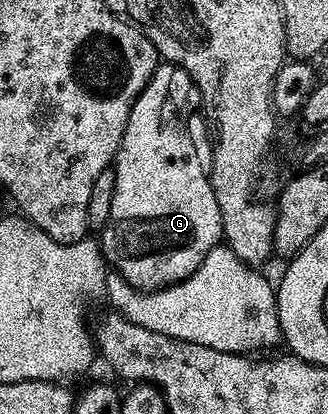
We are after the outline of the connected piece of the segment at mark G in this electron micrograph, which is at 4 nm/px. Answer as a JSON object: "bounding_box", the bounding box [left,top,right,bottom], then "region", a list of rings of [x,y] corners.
{"bounding_box":[99,61,222,290],"region":[[[162,61],[157,71],[151,76],[147,88],[143,88],[143,92],[137,97],[131,108],[131,116],[127,120],[123,140],[119,144],[117,157],[111,167],[115,172],[115,196],[111,200],[111,218],[109,223],[99,231],[99,243],[105,254],[105,261],[136,290],[162,290],[165,286],[173,286],[176,282],[182,282],[187,276],[191,276],[191,272],[195,272],[195,268],[199,268],[199,264],[203,264],[207,252],[211,252],[211,248],[222,241],[219,204],[215,200],[215,192],[211,188],[209,179],[207,151],[211,146],[210,138],[201,104],[201,93],[197,91],[197,85],[193,83],[191,76],[183,68],[174,66],[171,62]]]}

